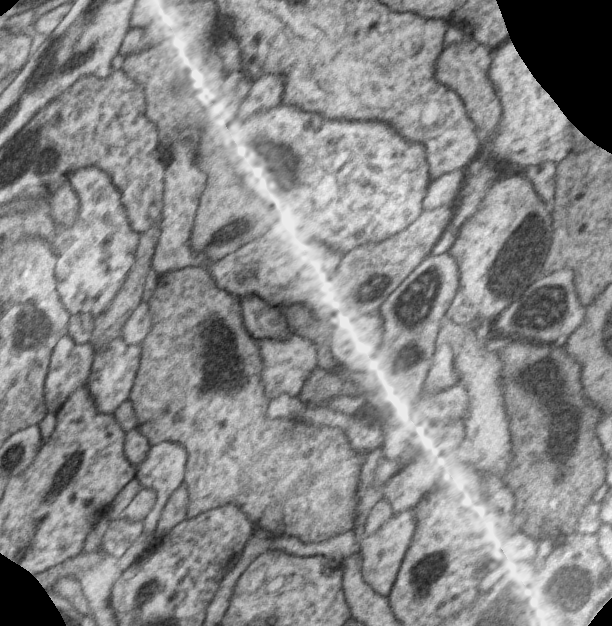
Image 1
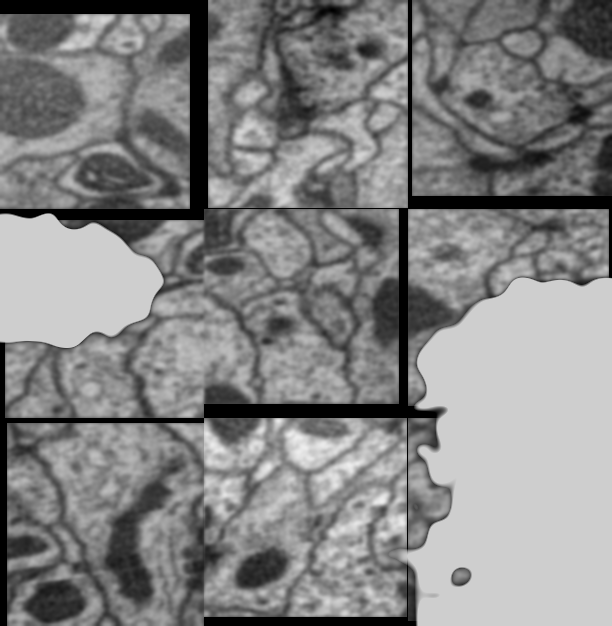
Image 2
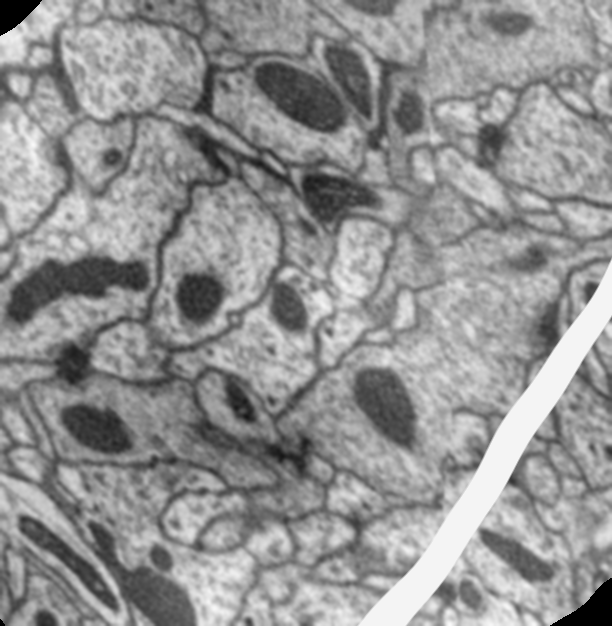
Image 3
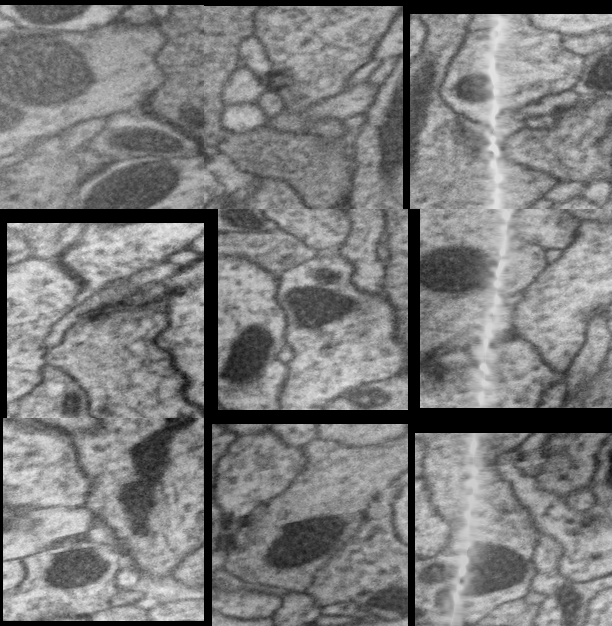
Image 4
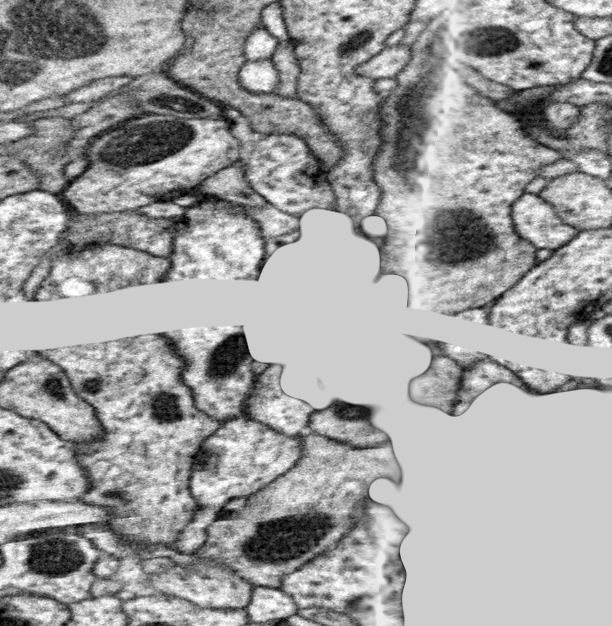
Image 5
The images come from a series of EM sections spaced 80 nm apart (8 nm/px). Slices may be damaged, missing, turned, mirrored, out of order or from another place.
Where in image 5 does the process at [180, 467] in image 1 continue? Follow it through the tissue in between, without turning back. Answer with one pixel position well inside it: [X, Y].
[534, 219]

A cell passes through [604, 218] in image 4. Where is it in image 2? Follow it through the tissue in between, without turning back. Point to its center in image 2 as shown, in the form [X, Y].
[553, 259]

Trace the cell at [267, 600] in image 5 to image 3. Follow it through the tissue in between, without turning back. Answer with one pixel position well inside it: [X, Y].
[29, 463]

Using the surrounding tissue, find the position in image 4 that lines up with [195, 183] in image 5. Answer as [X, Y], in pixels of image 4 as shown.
[199, 237]

